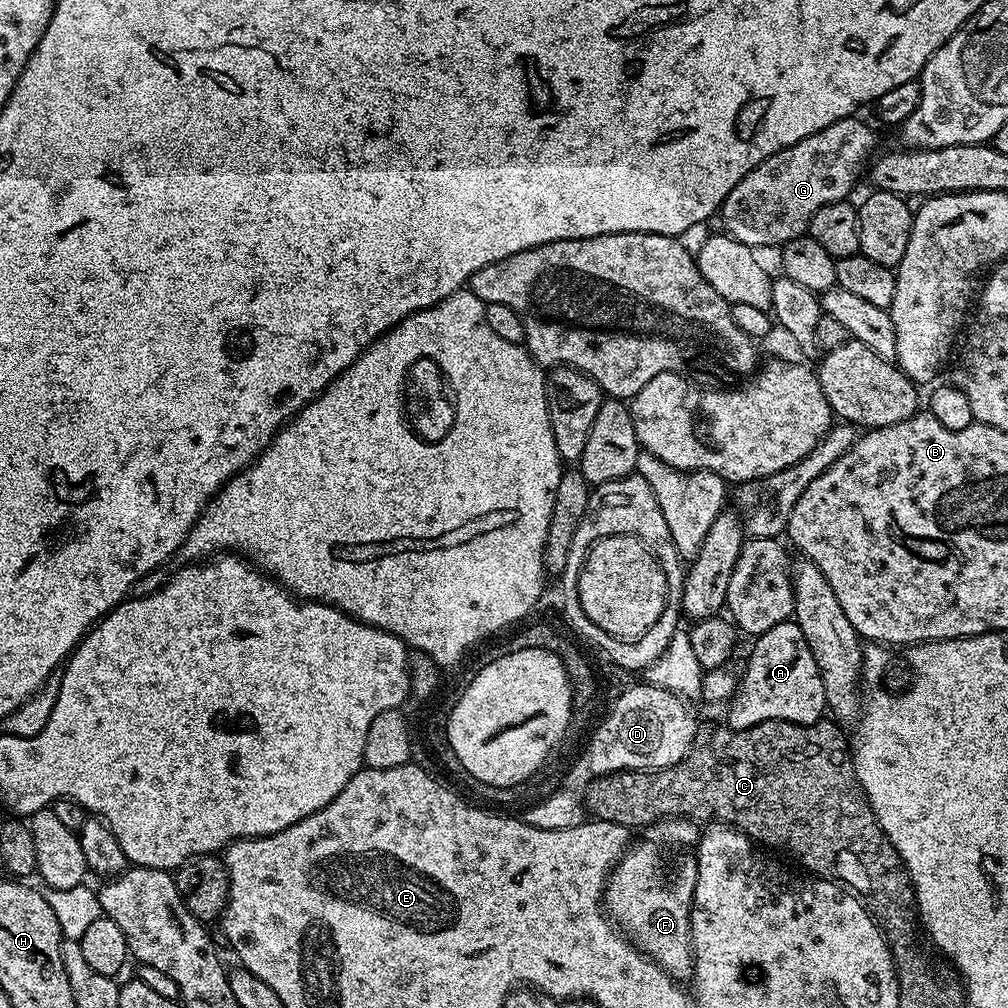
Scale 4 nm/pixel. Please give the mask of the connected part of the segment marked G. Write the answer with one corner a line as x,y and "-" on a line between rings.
860,118
834,122
826,126
826,130
818,130
818,134
802,138
802,142
791,144
789,148
782,149
775,156
767,156
758,167
750,170
750,174
746,174
746,178
742,178
742,182
738,182
734,190
730,190
719,210
719,219
724,219
723,231
753,250
768,248
771,244
783,246
807,233
814,214
818,214
822,206
839,200
848,200
852,187
855,186
860,171
863,168
865,171
873,155
872,147
876,144
876,136
872,133
871,126
856,119

